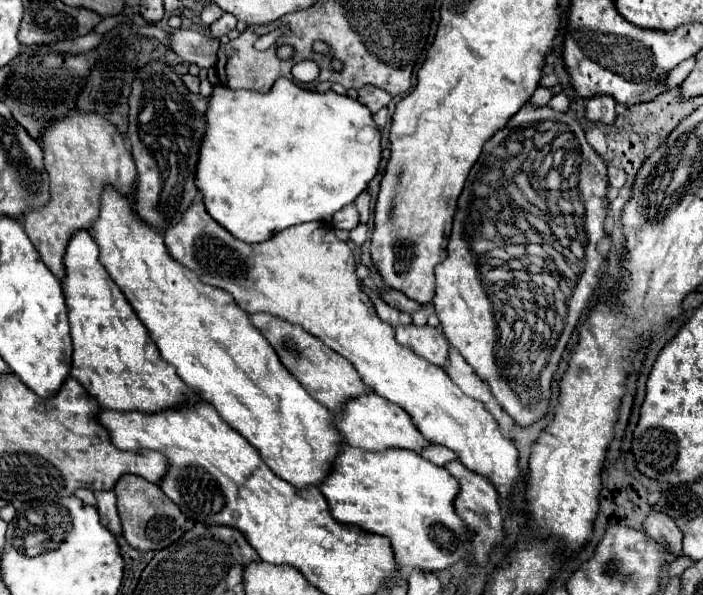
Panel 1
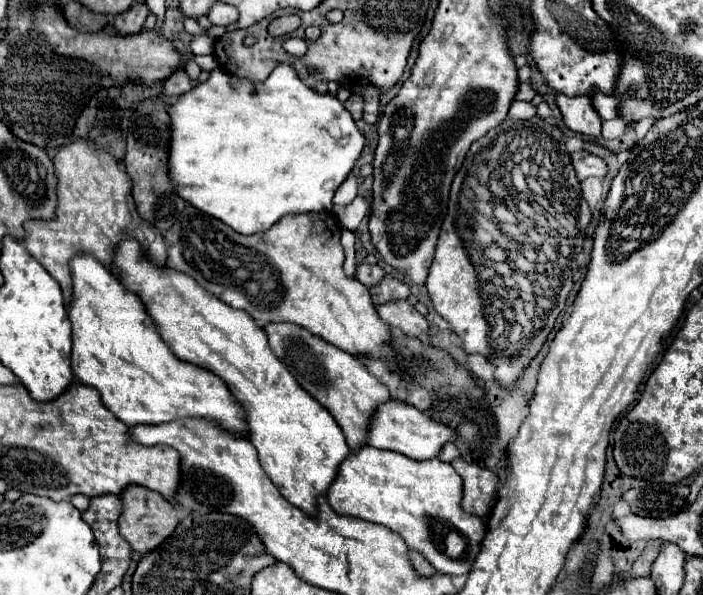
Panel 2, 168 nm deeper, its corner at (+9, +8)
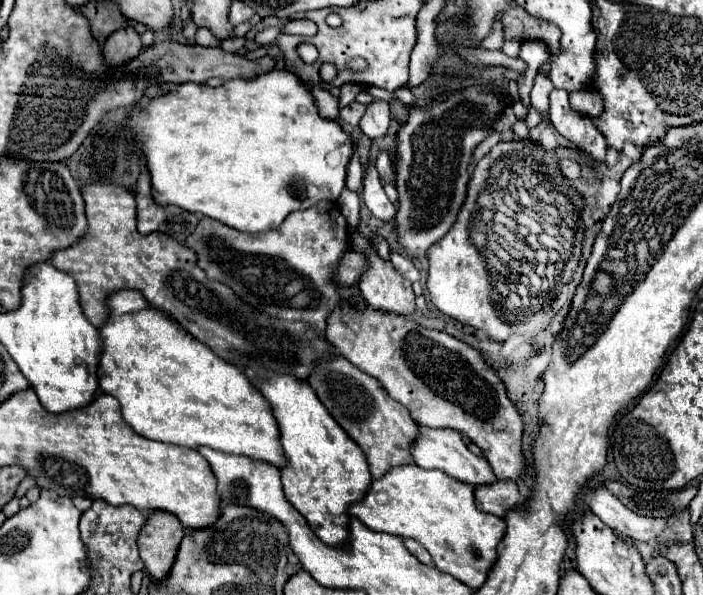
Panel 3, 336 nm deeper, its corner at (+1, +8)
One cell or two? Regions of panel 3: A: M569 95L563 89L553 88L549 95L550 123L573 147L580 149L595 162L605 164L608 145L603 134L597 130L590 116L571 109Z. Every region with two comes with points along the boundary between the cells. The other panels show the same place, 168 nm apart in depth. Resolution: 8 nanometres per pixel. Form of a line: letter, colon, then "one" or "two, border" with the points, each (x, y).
A: one

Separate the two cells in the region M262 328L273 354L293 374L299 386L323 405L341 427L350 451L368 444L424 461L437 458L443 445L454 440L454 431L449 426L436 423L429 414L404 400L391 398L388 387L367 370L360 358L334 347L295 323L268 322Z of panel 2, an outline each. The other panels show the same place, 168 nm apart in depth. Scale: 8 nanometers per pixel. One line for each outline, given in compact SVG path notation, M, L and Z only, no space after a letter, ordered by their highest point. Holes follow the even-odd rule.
M268 322L262 328L267 334L273 354L293 374L299 386L323 405L341 427L350 451L365 446L365 428L372 412L375 412L376 404L391 398L390 391L382 380L373 376L360 358L334 347L295 323Z
M394 398L376 404L375 412L372 412L372 417L368 419L368 425L365 428L366 444L377 449L397 451L416 461L437 458L443 445L448 441L453 441L454 438L454 431L449 426L436 423L426 412L419 411L404 400Z

